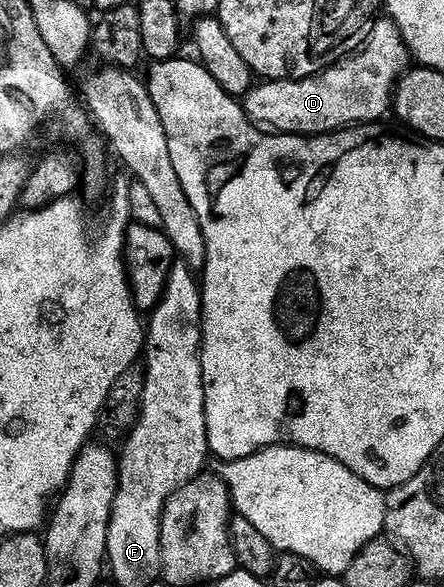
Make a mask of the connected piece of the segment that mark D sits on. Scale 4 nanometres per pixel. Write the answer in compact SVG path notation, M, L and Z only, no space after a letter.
M389 17L379 18L374 28L366 32L362 46L353 55L338 60L333 67L328 67L308 79L275 79L262 81L251 87L244 97L246 118L259 128L269 129L274 133L284 135L301 133L307 137L328 135L355 125L374 125L385 120L382 118L385 117L386 110L388 112L391 110L398 80L406 74L411 63L411 53L406 47L406 42L402 40L402 34L398 31L394 20Z

